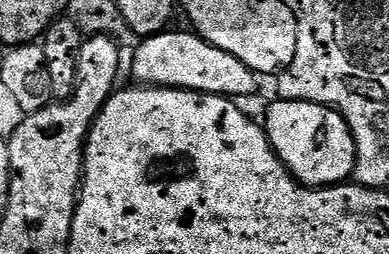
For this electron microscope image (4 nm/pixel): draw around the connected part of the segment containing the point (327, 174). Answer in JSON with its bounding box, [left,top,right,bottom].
[264,100,358,188]

